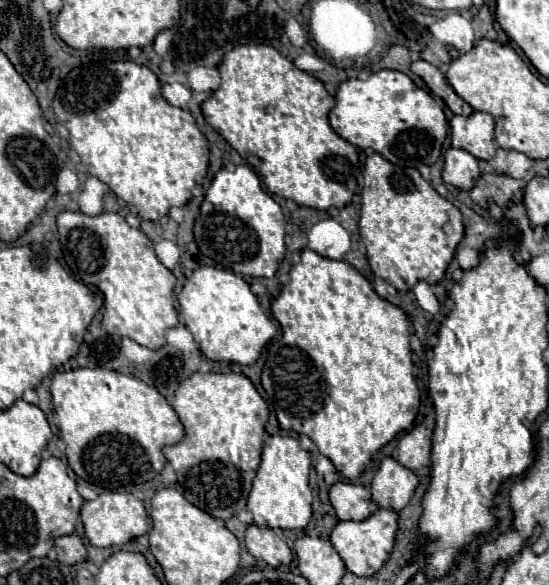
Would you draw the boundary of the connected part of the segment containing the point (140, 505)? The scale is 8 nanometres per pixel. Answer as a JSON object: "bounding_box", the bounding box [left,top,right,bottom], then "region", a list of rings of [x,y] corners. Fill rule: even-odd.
{"bounding_box":[81,492,149,548],"region":[[[105,492],[99,494],[95,500],[85,502],[81,508],[81,520],[85,526],[85,536],[93,546],[107,548],[107,546],[121,546],[133,538],[147,534],[149,530],[149,516],[145,502],[129,492]]]}

